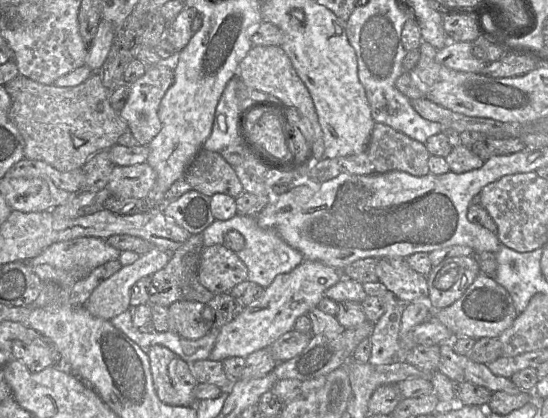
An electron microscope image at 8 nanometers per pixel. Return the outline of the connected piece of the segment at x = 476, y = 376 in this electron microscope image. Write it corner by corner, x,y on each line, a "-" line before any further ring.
467,356
466,358
467,361
464,366
464,382
469,382
485,387
492,393
503,391
515,395
523,391
509,378
493,374
485,364
476,363

